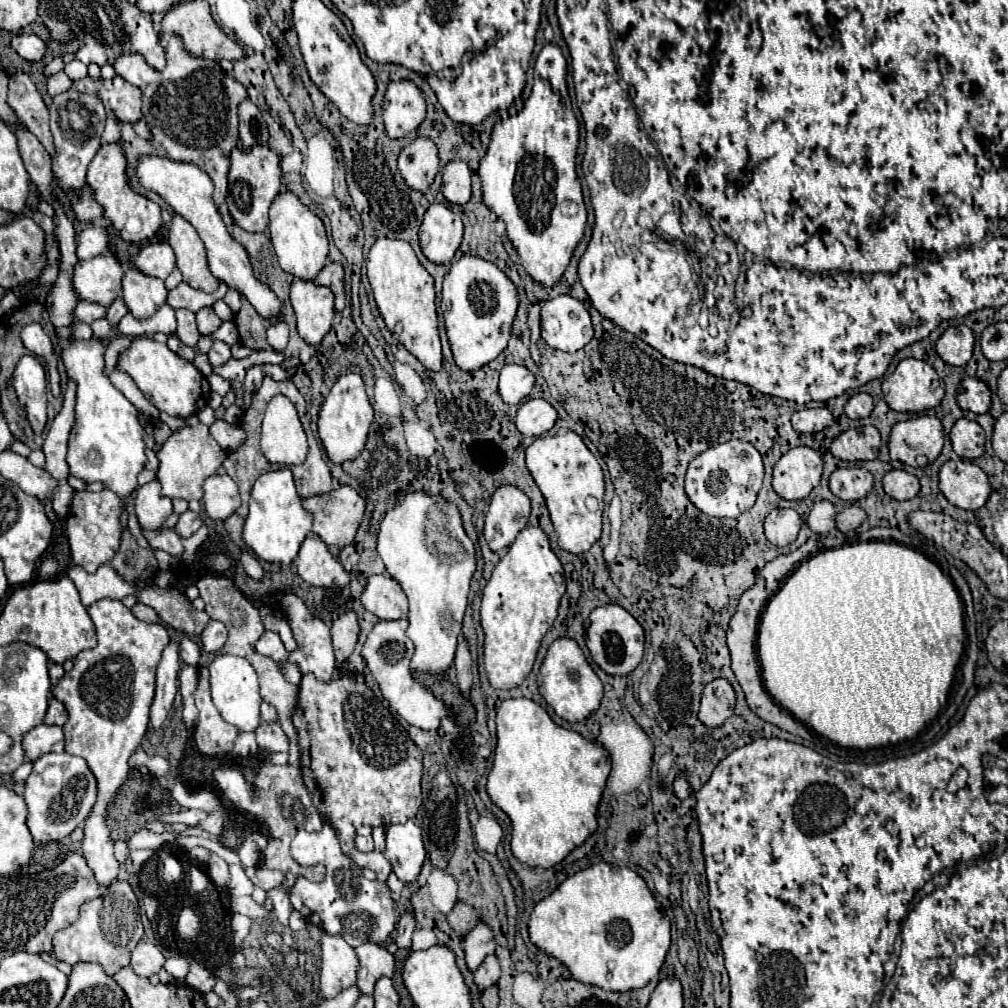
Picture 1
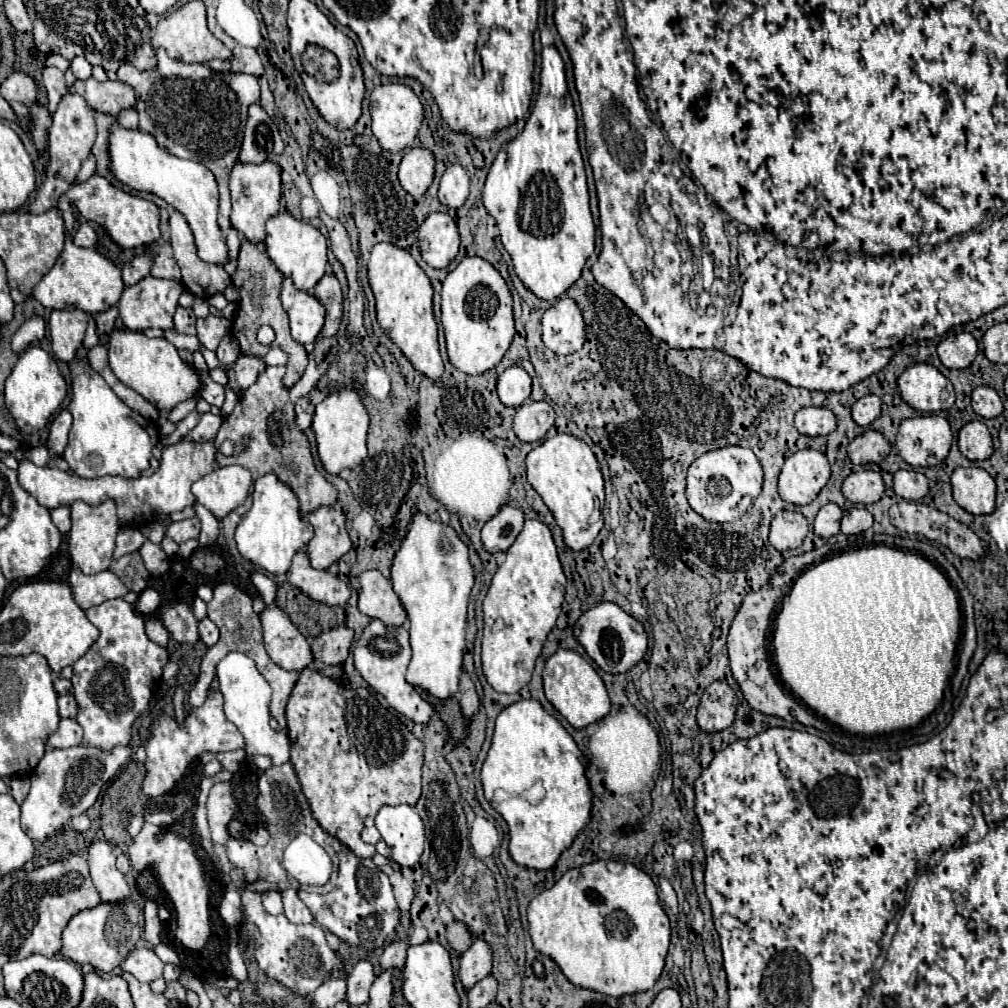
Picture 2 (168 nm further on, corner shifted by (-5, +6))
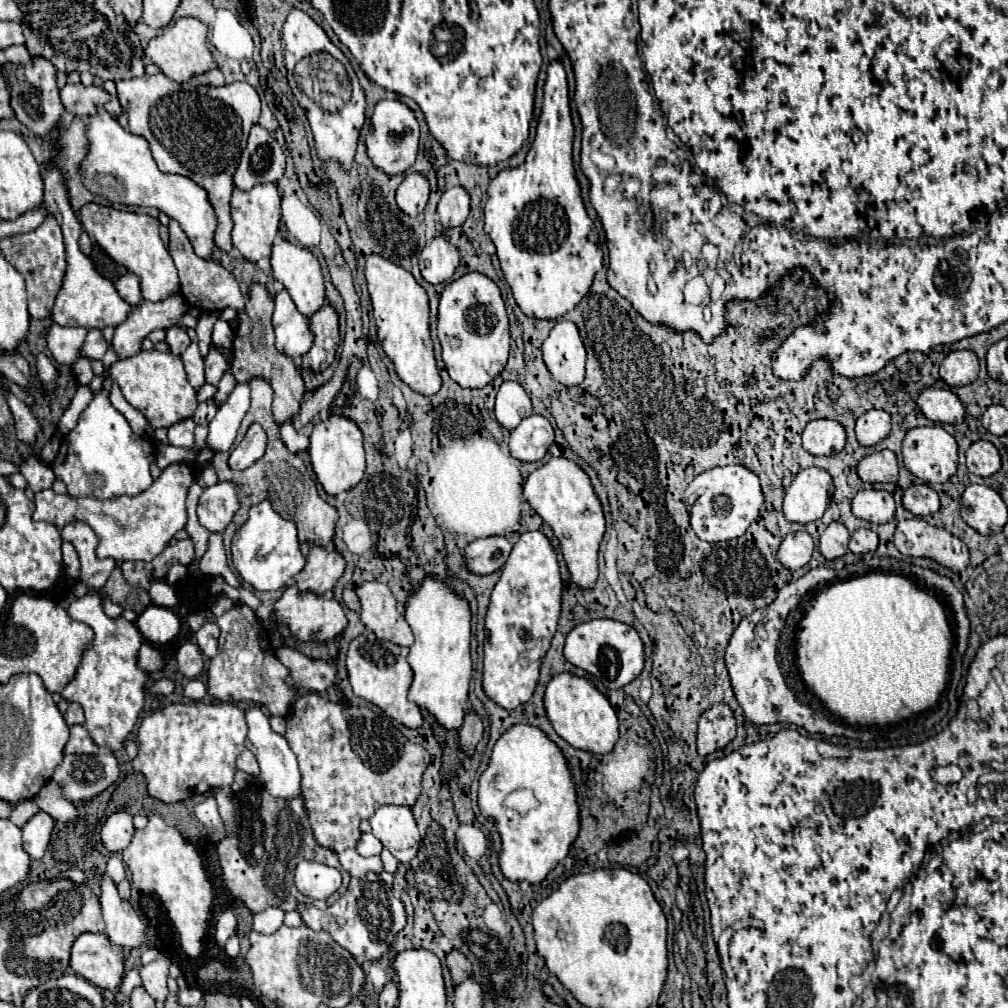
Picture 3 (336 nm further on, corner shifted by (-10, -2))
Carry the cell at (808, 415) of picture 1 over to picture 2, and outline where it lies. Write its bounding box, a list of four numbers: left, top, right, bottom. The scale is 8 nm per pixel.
[796,407,836,435]

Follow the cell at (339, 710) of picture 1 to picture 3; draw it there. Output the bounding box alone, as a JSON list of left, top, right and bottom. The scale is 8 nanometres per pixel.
[285,693,429,853]

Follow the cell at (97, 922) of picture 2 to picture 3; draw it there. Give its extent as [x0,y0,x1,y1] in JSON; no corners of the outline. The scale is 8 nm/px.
[69,933,125,991]

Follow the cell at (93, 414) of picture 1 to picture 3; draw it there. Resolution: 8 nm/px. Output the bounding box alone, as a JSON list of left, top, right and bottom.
[51,389,153,499]

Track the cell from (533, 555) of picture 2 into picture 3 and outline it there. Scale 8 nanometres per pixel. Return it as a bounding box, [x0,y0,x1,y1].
[483,531,561,711]

